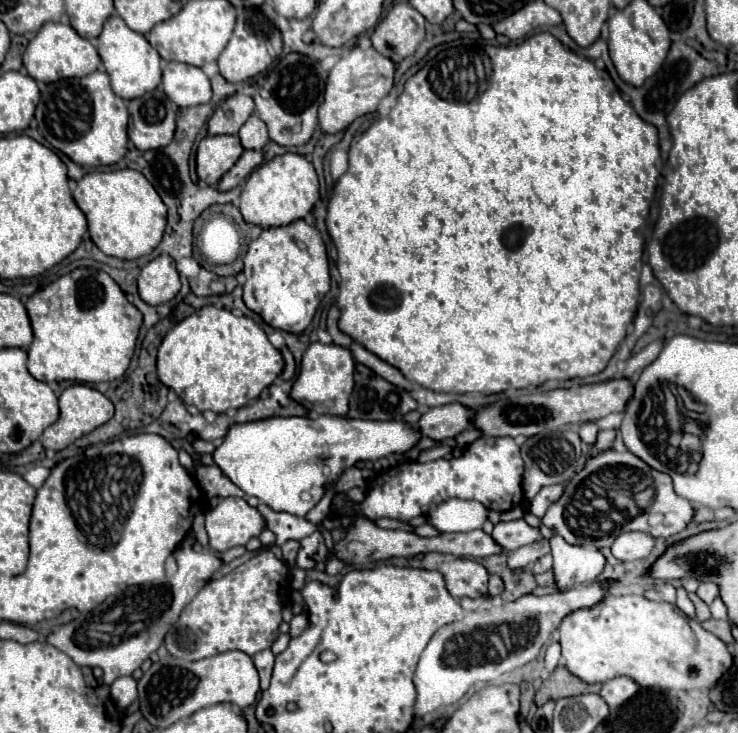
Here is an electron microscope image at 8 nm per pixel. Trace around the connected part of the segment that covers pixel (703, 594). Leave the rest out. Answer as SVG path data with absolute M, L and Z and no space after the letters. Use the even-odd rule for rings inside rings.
M708 582L708 584L700 584L698 590L696 590L696 594L698 594L706 604L712 604L712 600L718 596L718 588L716 588L712 582Z

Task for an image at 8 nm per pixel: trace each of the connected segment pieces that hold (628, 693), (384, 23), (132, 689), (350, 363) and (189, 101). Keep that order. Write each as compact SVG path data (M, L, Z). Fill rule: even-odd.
M618 676L618 678L612 678L608 680L602 690L600 690L600 696L604 698L604 702L610 706L610 708L618 708L622 706L624 702L628 702L636 692L640 690L640 686L628 678L628 676Z
M400 2L374 28L372 44L382 56L400 62L412 56L418 44L424 40L424 26L424 16L410 4Z
M132 676L118 678L110 686L110 696L120 710L126 710L136 700L136 680Z
M312 342L302 356L300 372L298 372L294 386L290 390L290 398L296 400L298 404L304 404L308 410L314 410L318 414L346 416L348 398L354 388L354 368L356 368L356 362L354 362L352 352L348 348L342 348L336 344Z
M168 62L162 70L162 88L180 108L200 106L212 98L208 76L190 64Z

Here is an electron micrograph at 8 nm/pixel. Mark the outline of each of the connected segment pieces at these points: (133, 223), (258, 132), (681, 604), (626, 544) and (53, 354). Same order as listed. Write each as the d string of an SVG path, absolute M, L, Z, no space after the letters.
M130 168L90 172L76 182L72 196L88 220L92 242L106 256L134 260L150 254L160 244L166 228L166 206L142 172Z
M252 112L252 116L246 120L246 124L240 128L238 136L246 150L262 150L270 140L266 124L260 120L260 116L256 112Z
M678 588L678 590L676 590L676 606L678 606L684 614L688 614L690 618L694 618L694 604L690 602L690 598L688 598L688 594L686 594L684 588Z
M624 532L620 534L614 544L612 544L612 554L614 558L626 562L626 560L640 560L650 554L654 546L652 536L644 532Z
M76 268L58 278L54 284L46 286L44 290L38 290L26 302L26 310L34 330L34 342L28 348L28 372L36 380L42 382L74 380L74 382L98 384L116 380L128 370L134 354L134 326L138 338L138 330L142 326L142 314L134 304L126 300L120 286L106 272L96 268Z

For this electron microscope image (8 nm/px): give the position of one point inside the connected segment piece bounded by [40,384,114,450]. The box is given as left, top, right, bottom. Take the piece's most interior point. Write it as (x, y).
(82, 408)

